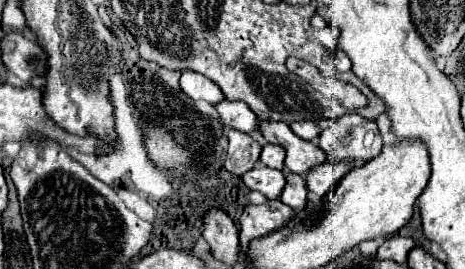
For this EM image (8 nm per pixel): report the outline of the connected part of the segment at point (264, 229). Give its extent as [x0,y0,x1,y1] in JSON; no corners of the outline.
[240,200,294,252]

